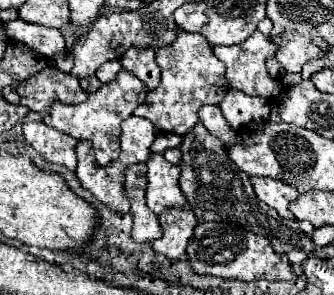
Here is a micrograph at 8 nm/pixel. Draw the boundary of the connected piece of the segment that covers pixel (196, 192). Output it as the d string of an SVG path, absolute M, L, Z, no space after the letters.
M196 123L192 132L183 136L178 149L182 151L180 189L188 201L188 207L196 213L196 219L200 223L228 221L228 223L242 225L252 233L262 233L264 237L268 237L276 253L288 253L294 249L300 249L306 253L314 251L312 241L302 233L302 229L298 227L298 221L282 219L274 209L264 205L254 195L250 177L244 171L236 169L236 165L230 161L224 143L220 139L214 139L200 123Z

